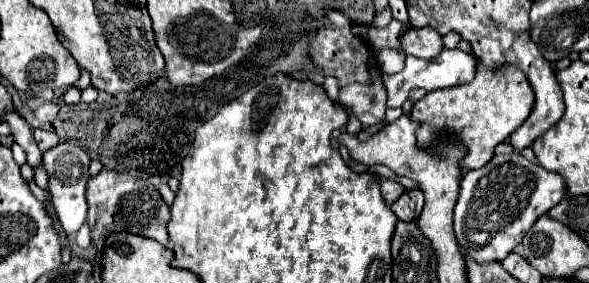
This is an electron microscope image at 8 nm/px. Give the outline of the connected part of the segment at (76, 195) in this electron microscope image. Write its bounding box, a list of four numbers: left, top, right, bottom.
[44,142,90,236]

